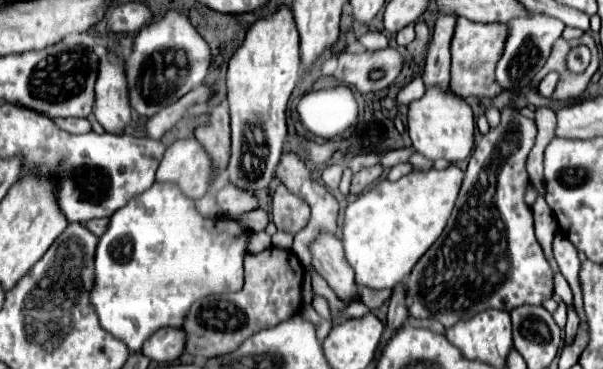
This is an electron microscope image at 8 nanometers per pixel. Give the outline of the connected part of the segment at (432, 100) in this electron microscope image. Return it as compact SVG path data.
M427 88L423 98L409 104L407 132L413 142L413 148L427 160L445 158L449 162L461 162L473 150L475 120L471 108L465 104L463 98L455 94L443 94L443 90L437 88Z

